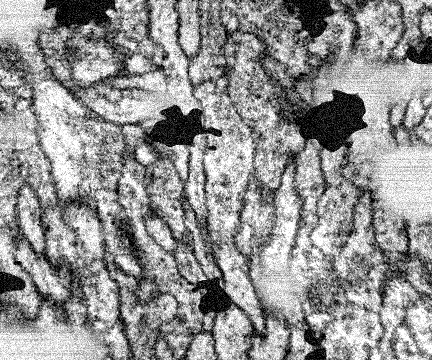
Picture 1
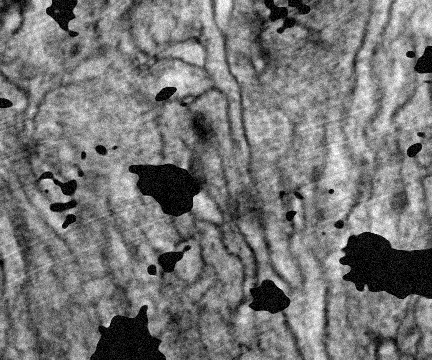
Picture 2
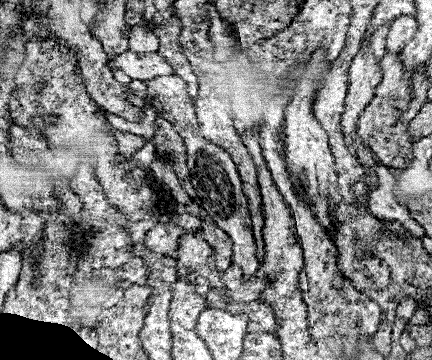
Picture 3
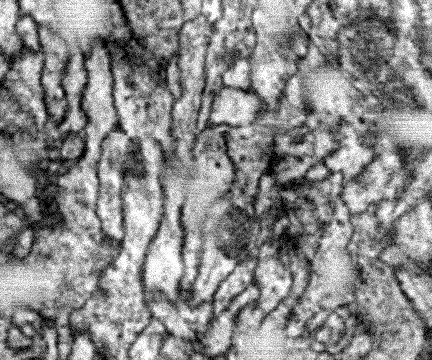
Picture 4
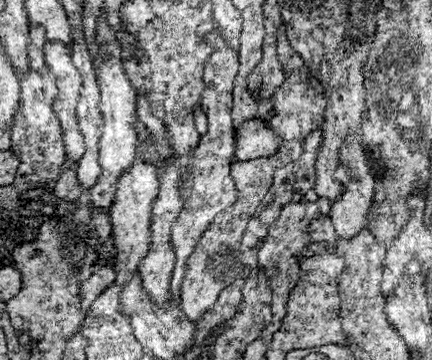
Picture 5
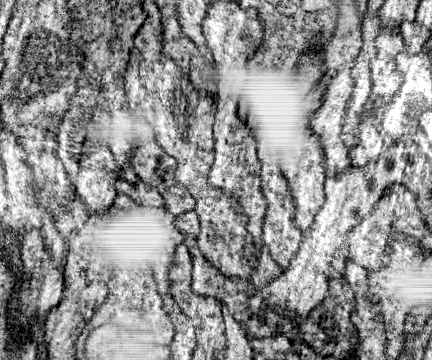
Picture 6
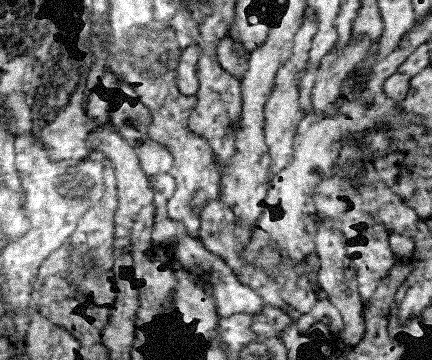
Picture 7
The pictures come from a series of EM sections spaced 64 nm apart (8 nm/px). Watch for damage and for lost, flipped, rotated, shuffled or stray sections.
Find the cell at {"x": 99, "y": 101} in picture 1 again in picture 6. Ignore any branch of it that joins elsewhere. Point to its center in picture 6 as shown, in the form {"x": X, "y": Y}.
{"x": 201, "y": 132}

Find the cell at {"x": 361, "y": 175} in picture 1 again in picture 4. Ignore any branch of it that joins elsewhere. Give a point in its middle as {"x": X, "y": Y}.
{"x": 20, "y": 100}

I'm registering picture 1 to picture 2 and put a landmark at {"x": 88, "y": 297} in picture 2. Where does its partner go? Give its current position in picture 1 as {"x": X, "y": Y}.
{"x": 45, "y": 322}

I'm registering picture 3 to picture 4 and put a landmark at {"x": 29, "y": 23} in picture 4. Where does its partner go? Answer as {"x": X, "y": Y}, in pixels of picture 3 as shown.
{"x": 402, "y": 14}

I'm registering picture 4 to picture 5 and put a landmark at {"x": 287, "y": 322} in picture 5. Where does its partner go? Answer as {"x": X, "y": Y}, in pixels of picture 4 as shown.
{"x": 304, "y": 287}

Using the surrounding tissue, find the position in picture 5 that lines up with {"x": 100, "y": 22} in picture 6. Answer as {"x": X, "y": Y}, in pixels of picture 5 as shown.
{"x": 339, "y": 36}

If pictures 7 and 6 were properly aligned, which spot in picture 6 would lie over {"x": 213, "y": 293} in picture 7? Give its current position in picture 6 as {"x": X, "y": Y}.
{"x": 251, "y": 321}

